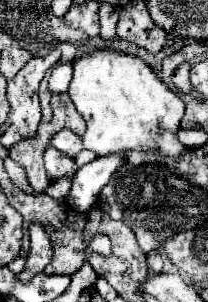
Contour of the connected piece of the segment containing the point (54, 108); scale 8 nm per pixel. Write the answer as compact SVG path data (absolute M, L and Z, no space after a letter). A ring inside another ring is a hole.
M44 80L40 86L40 106L42 106L42 122L38 128L38 136L34 138L34 146L40 150L52 140L52 136L64 128L70 128L78 136L86 130L82 116L74 108L68 94L52 94L48 82Z

